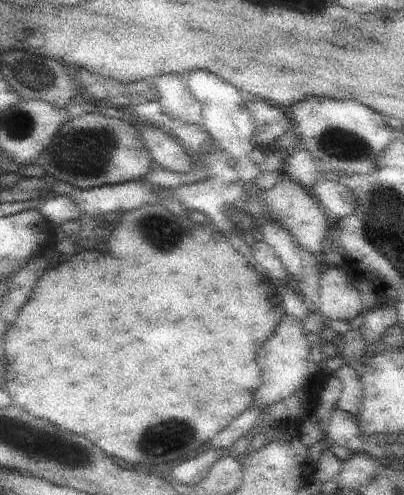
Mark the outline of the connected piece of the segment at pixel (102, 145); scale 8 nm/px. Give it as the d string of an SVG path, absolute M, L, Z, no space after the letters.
M94 112L64 123L35 164L40 165L53 180L60 179L81 189L142 180L155 167L131 116L120 120Z

